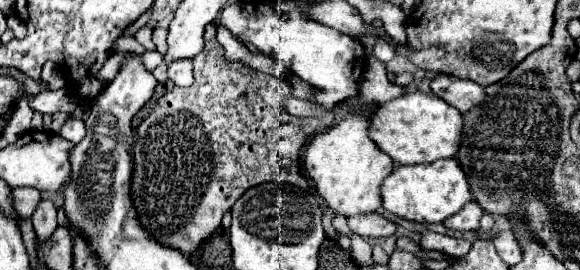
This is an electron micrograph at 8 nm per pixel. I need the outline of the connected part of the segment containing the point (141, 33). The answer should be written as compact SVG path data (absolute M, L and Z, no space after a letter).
M148 26L140 28L140 30L134 34L134 38L136 38L136 42L142 44L146 50L152 50L152 48L154 48L154 42L152 42L152 28L148 28Z

